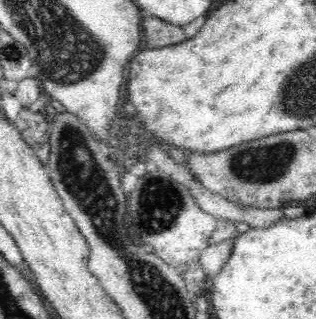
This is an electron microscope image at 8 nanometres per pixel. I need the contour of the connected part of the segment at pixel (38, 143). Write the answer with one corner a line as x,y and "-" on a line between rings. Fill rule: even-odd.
28,108
21,109
16,117
16,125
22,137
30,145
35,155
47,167
50,147
48,142
48,123
43,111
35,113

